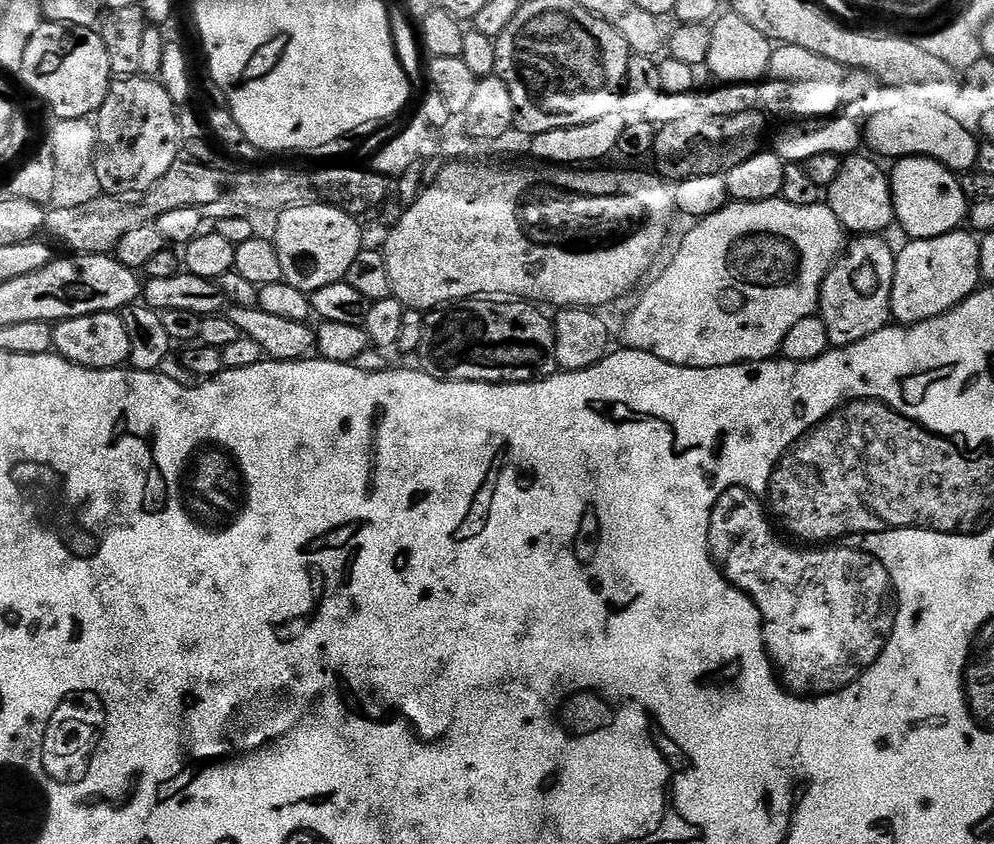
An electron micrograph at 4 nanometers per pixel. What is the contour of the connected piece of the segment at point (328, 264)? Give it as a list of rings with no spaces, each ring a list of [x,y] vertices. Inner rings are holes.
[[[330,204],[288,208],[279,213],[275,220],[274,243],[278,262],[282,262],[284,280],[303,292],[311,294],[322,290],[322,286],[341,283],[347,277],[354,258],[358,258],[362,250],[360,221]]]

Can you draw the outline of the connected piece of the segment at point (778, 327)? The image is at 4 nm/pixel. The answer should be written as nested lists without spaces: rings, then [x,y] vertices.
[[[777,198],[766,202],[746,202],[745,204],[729,202],[722,210],[697,219],[693,224],[696,225],[685,234],[684,241],[681,242],[680,249],[676,252],[676,257],[668,264],[668,269],[641,294],[640,301],[633,306],[632,313],[629,314],[628,321],[624,324],[623,347],[642,350],[646,354],[654,354],[654,358],[662,358],[662,362],[670,362],[674,366],[686,366],[687,368],[717,368],[735,364],[753,364],[759,360],[779,357],[780,347],[787,332],[795,324],[802,322],[802,318],[817,315],[822,282],[846,247],[846,233],[838,222],[838,218],[834,218],[834,214],[824,202],[814,206],[794,206],[783,198]]]

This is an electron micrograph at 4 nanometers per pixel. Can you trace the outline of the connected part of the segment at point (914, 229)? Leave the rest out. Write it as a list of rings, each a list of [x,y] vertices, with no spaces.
[[[908,156],[890,168],[896,224],[908,240],[929,240],[957,231],[967,221],[970,201],[962,194],[960,176],[930,158]]]

